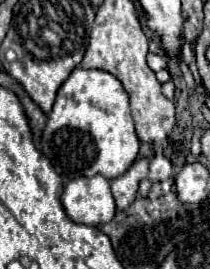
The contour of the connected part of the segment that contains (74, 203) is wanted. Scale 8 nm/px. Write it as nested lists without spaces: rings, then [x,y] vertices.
[[[101,174],[93,178],[75,178],[65,186],[61,196],[63,208],[77,224],[99,226],[115,216],[115,200],[109,180]]]

